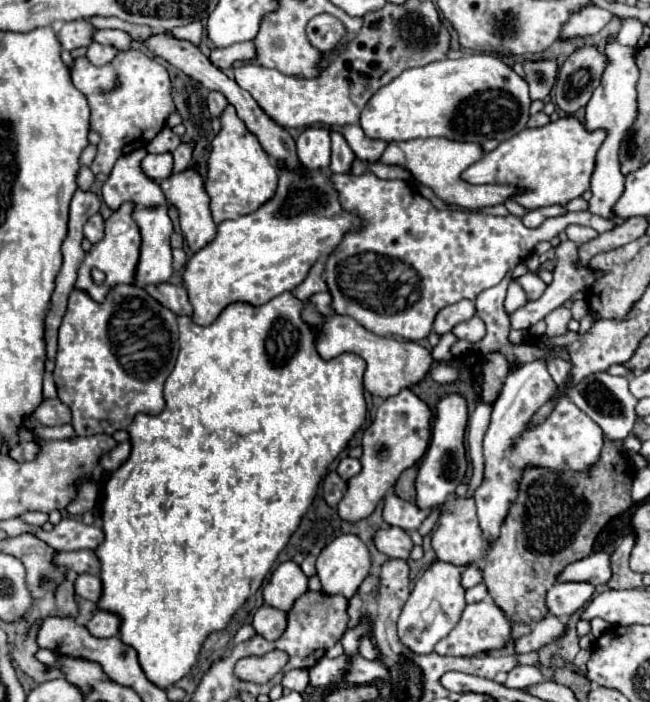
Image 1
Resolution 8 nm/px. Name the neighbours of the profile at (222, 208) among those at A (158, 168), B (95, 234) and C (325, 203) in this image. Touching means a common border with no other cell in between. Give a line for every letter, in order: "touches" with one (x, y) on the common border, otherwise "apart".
A: apart
B: apart
C: touches (259, 206)

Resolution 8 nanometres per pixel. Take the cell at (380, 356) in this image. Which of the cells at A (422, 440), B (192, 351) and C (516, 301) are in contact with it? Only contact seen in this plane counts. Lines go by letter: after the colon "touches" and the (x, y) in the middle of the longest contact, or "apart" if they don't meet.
A: touches (396, 394)
B: touches (319, 333)
C: apart

